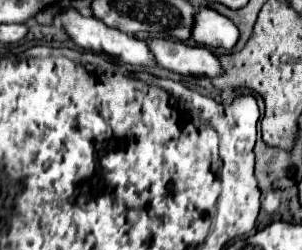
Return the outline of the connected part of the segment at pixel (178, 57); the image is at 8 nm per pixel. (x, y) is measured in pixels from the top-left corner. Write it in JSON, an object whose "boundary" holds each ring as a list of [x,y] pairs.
{"boundary":[[[159,37],[145,39],[155,63],[163,69],[181,75],[221,75],[219,59],[207,47],[191,47],[181,41],[169,41]]]}

